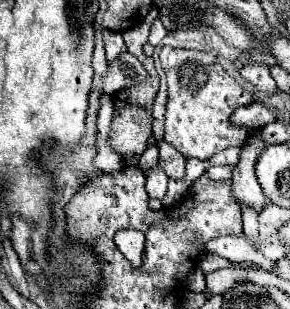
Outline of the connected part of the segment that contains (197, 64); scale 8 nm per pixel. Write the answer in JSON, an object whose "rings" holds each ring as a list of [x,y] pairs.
{"rings":[[[163,47],[159,57],[167,73],[169,87],[165,141],[177,147],[185,159],[197,157],[201,161],[207,161],[213,153],[227,147],[243,145],[247,131],[243,131],[241,127],[231,127],[229,117],[237,107],[253,103],[253,95],[245,91],[231,75],[227,75],[223,67],[215,63],[215,57],[207,53]]]}

